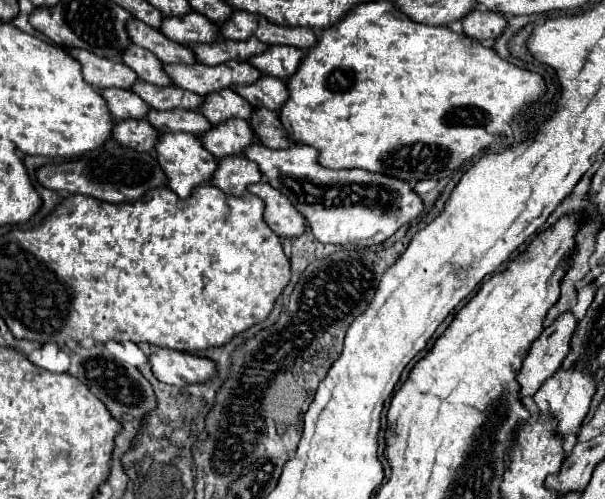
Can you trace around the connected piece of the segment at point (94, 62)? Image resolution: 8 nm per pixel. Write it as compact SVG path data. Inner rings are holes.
M62 47L62 49L82 65L84 81L96 89L106 89L106 87L130 89L132 83L136 83L138 79L132 73L132 69L126 69L126 65L120 65L120 61L98 57L86 49L74 49L74 47Z

